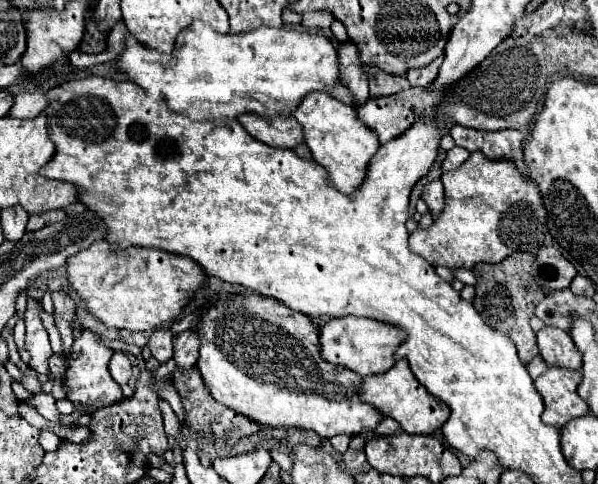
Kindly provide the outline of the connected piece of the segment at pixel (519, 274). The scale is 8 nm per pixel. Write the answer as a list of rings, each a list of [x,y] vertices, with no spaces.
[[[517,251],[507,259],[503,259],[501,263],[495,263],[495,265],[479,263],[473,267],[473,273],[477,277],[477,285],[475,285],[477,295],[473,299],[473,305],[491,327],[503,331],[515,341],[519,359],[523,365],[527,365],[531,357],[539,355],[535,333],[529,327],[529,319],[533,317],[535,305],[545,297],[543,289],[537,287],[537,281],[533,279],[533,263],[535,263],[535,253]]]

